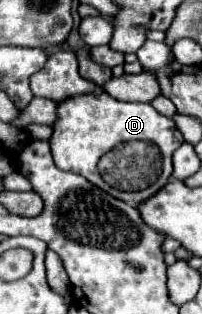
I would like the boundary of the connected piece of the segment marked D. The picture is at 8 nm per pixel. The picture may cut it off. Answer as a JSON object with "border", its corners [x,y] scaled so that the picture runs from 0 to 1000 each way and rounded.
{"border":[[[515,290],[297,328],[257,411],[248,475],[297,538],[396,551],[475,596],[653,653],[733,634],[832,583],[861,475],[911,449],[861,385],[782,360],[743,328],[584,322]]]}

